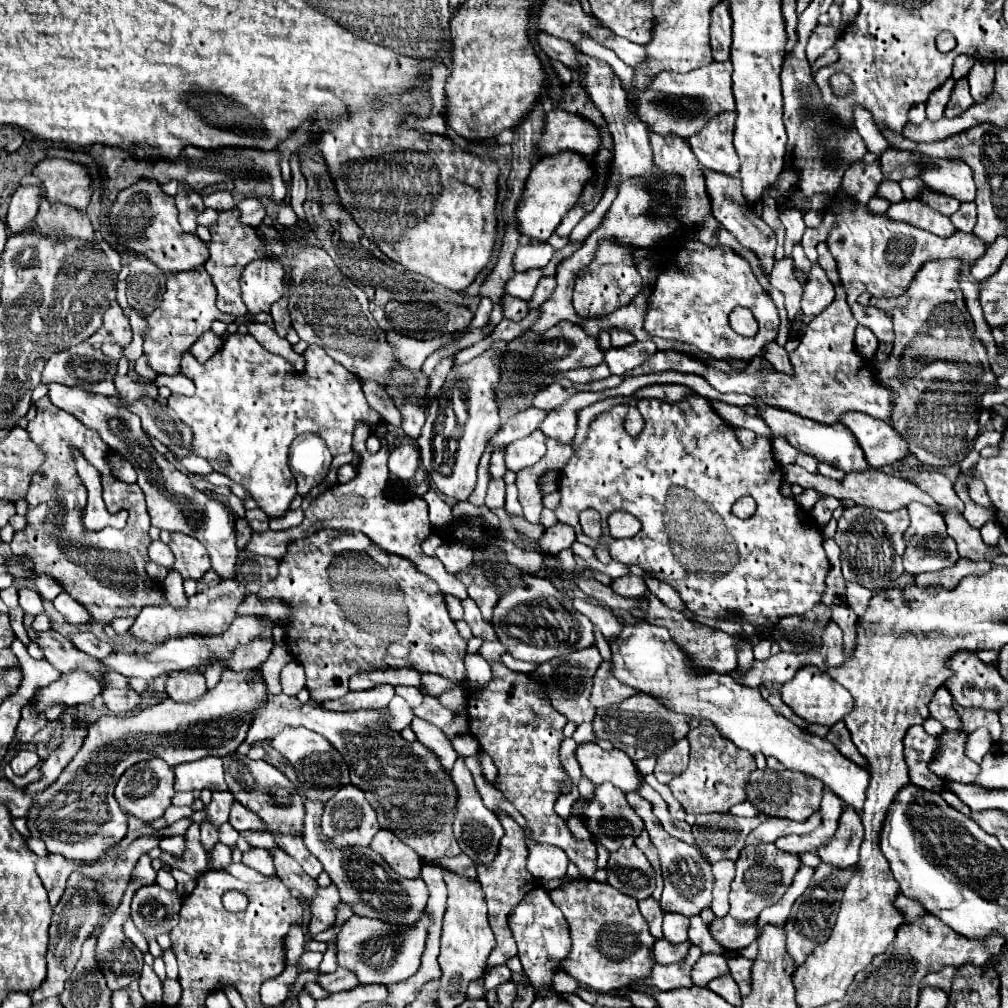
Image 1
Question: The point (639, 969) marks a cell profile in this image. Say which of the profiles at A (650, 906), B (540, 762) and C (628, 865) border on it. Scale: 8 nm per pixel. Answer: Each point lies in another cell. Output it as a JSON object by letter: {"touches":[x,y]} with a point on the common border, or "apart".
{"A":{"touches":[645,920]},"B":{"touches":[586,878]},"C":{"touches":[621,891]}}

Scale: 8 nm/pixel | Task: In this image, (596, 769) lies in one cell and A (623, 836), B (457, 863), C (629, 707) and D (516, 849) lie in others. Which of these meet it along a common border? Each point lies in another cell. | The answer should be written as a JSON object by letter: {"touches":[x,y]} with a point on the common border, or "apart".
{"A":{"touches":[613,784]},"B":"apart","C":{"touches":[625,752]},"D":"apart"}

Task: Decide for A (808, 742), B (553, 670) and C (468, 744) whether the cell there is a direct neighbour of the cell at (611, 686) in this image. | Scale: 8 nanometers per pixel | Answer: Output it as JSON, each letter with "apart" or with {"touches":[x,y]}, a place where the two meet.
{"A":{"touches":[620,680]},"B":{"touches":[592,686]},"C":"apart"}

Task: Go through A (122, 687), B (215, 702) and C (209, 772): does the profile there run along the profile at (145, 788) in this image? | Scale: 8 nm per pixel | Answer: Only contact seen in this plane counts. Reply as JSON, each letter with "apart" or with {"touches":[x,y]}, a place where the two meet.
{"A":"apart","B":{"touches":[126,770]},"C":{"touches":[174,779]}}

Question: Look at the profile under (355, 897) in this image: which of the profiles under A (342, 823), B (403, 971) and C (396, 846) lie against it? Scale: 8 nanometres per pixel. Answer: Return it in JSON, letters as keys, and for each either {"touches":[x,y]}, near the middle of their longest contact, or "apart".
{"A":{"touches":[330,840]},"B":{"touches":[388,922]},"C":{"touches":[390,866]}}

